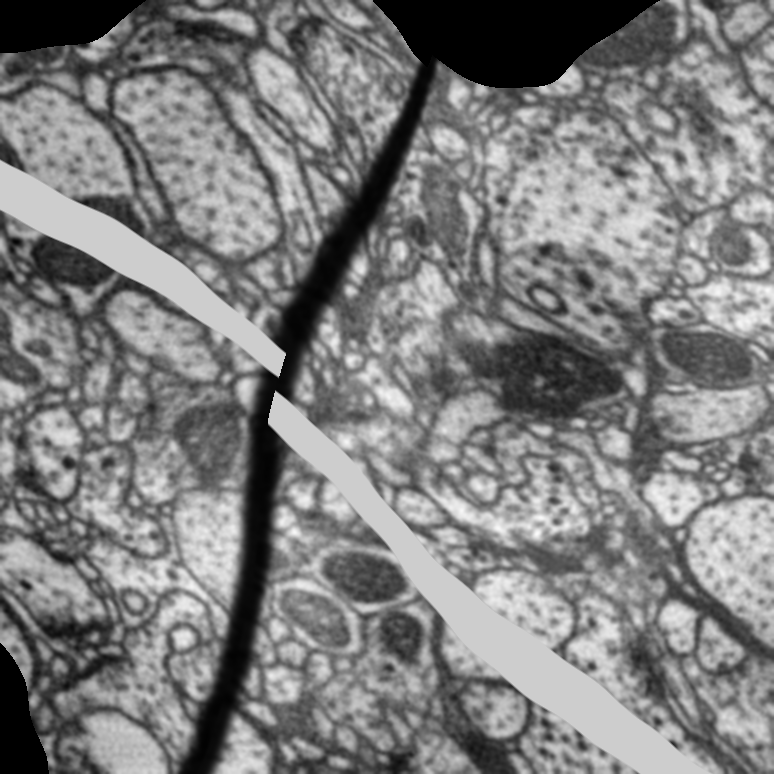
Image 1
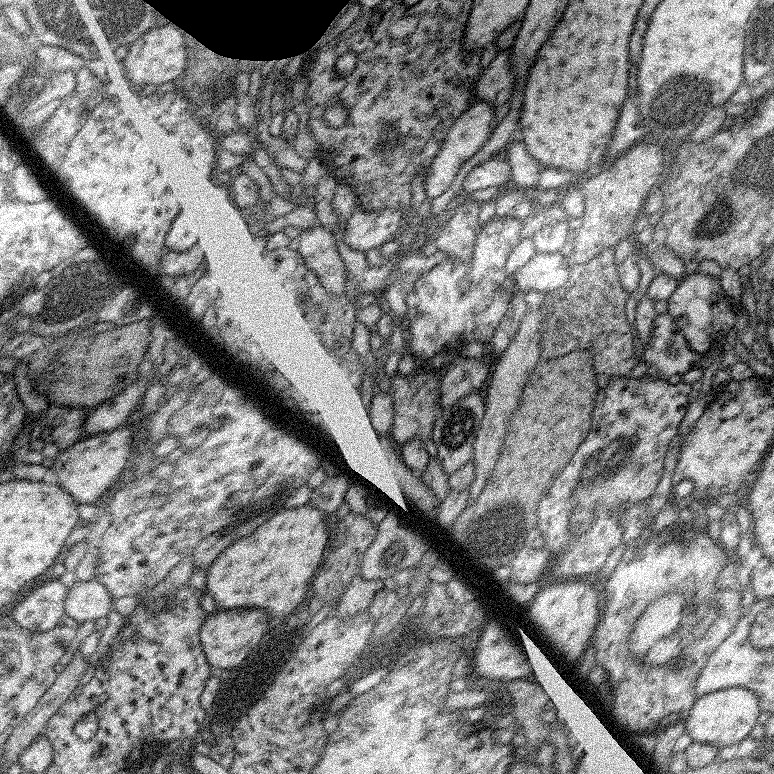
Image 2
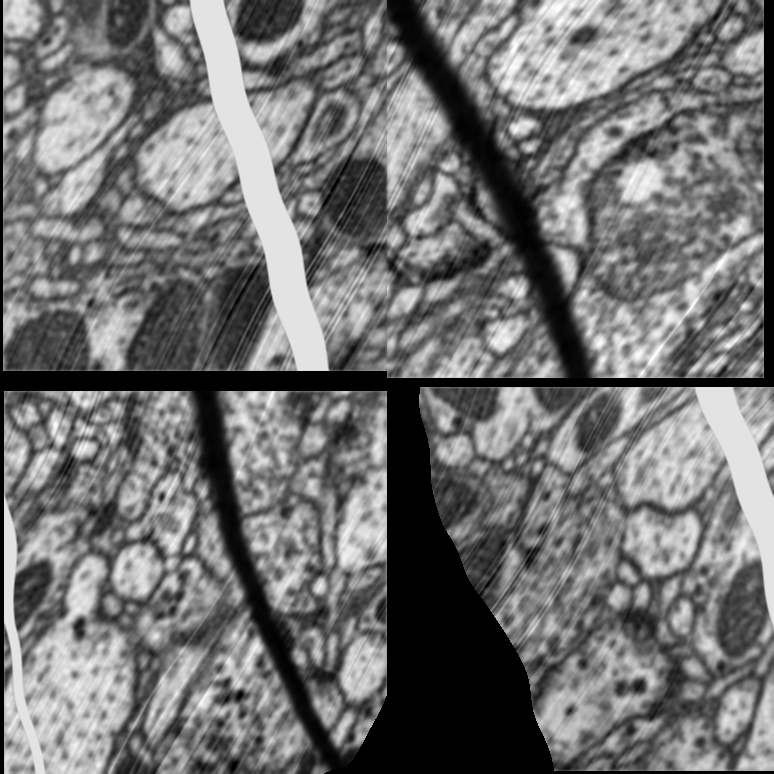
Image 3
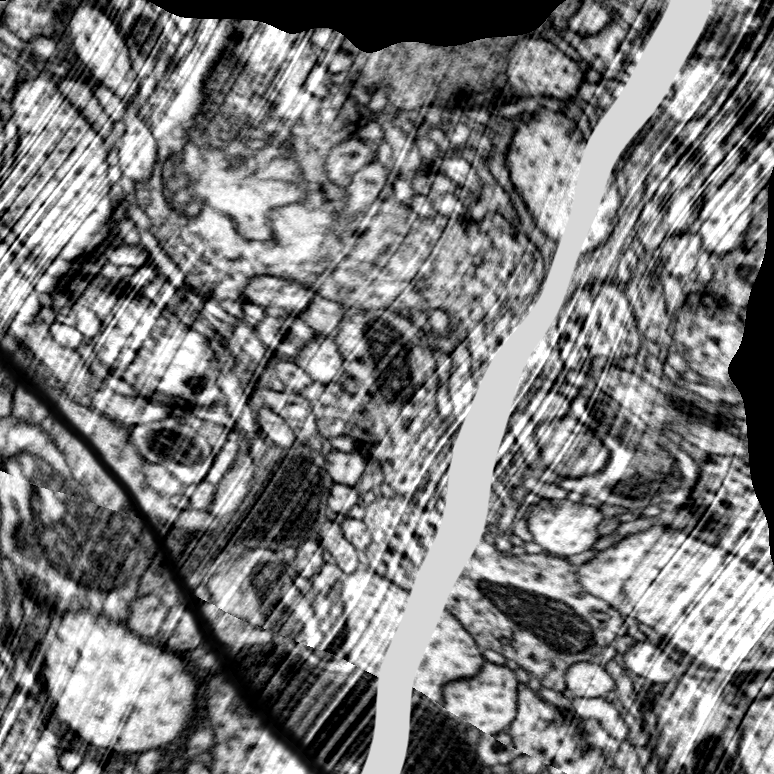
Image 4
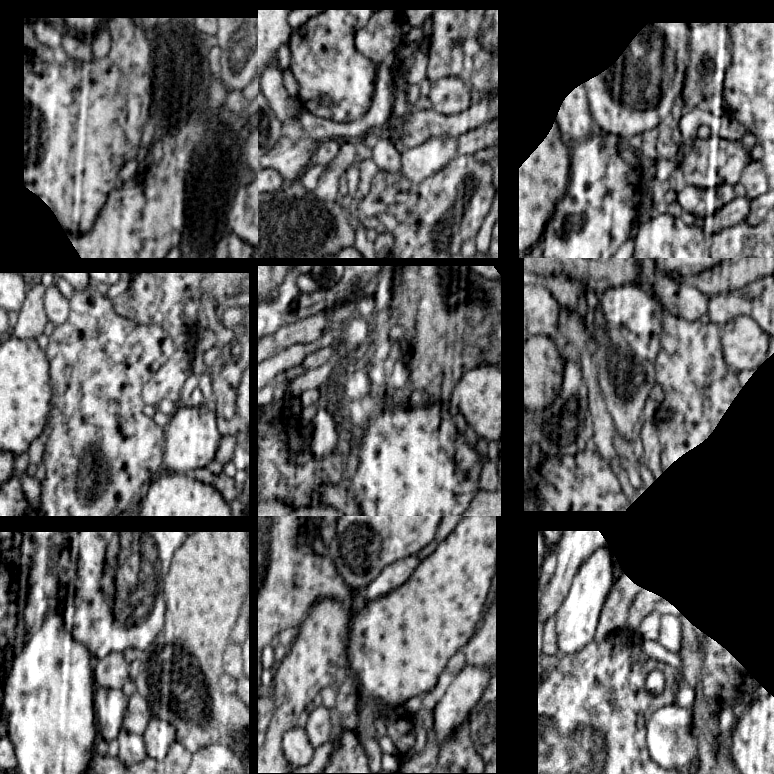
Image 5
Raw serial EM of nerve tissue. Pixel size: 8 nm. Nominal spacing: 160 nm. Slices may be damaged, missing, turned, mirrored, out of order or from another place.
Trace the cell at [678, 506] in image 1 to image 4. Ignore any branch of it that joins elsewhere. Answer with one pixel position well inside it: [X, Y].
[563, 528]

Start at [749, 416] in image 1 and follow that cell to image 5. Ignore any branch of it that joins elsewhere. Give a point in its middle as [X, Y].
[537, 372]

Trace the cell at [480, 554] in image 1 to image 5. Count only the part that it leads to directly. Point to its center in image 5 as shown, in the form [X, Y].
[32, 317]

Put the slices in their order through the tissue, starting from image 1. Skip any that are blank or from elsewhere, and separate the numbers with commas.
1, 2, 5, 4, 3

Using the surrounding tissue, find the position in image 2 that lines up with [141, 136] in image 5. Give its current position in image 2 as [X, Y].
[351, 701]

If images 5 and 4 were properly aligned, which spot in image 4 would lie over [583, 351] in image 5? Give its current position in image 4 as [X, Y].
[595, 398]

